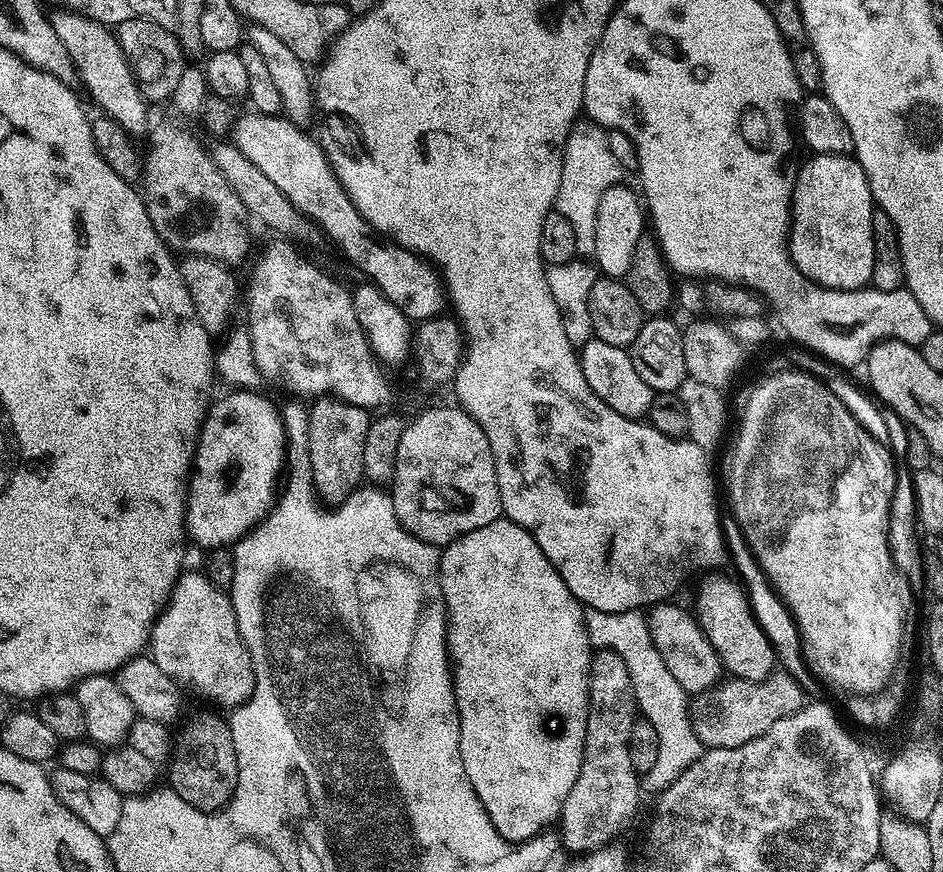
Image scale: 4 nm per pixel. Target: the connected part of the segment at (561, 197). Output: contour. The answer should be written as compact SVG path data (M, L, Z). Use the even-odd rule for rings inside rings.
M587 118L577 119L564 143L562 158L562 182L554 205L574 229L574 242L577 253L592 254L595 250L595 222L597 221L598 202L602 192L621 183L622 169L618 158L610 151L608 132Z

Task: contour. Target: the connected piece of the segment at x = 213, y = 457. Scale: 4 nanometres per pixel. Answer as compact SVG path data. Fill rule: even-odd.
M232 391L236 392L209 407L188 481L186 532L191 543L201 544L204 550L227 548L247 536L272 511L278 499L280 471L284 464L286 468L286 429L281 409L256 392Z

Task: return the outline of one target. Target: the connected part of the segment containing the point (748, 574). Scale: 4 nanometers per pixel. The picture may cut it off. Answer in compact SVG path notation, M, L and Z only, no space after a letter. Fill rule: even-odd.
M728 514L721 519L720 528L724 531L724 547L728 550L731 563L736 563L736 568L740 571L739 579L748 593L748 603L752 606L752 613L756 615L757 622L762 626L768 641L772 643L772 649L776 652L776 659L779 667L793 676L798 682L798 686L804 691L805 697L816 698L822 687L821 681L815 672L808 666L804 658L804 649L800 642L800 632L796 628L796 619L788 611L787 604L776 595L775 588L768 582L767 576L760 568L756 557L753 556L751 548L744 540L742 530L738 526L735 516Z

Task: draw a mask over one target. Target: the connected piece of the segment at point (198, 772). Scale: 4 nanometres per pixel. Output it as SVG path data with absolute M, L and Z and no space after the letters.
M200 716L190 721L188 729L181 736L179 733L178 747L166 771L171 791L178 793L181 800L203 812L219 813L231 800L240 773L238 749L229 721L216 716Z

